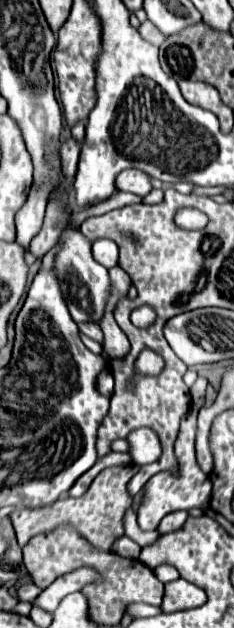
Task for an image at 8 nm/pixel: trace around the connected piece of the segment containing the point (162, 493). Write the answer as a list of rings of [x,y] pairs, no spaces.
[[[202,398],[194,401],[188,412],[188,416],[182,420],[180,424],[180,434],[176,438],[174,444],[174,452],[176,452],[176,460],[178,460],[178,470],[176,472],[160,472],[156,476],[152,476],[148,480],[148,484],[144,486],[146,494],[142,500],[142,506],[138,510],[138,524],[142,530],[158,530],[160,520],[176,510],[192,510],[192,508],[210,508],[210,496],[212,496],[212,482],[208,478],[208,474],[202,472],[198,460],[196,460],[196,448],[194,448],[194,440],[196,440],[197,418],[200,408],[203,406],[205,399]]]

